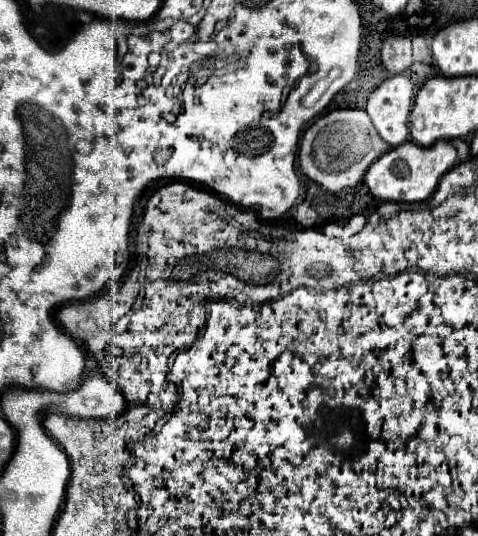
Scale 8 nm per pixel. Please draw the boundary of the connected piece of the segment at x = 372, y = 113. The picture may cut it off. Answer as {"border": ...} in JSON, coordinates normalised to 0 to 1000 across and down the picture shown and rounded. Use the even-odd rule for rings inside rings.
{"border":[[[849,138],[808,146],[770,183],[766,209],[803,265],[820,276],[854,261],[854,216],[866,194],[866,160]]]}

